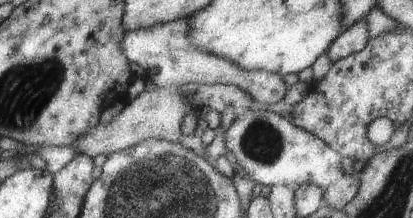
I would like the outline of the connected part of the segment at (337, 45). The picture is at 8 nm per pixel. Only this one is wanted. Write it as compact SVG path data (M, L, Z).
M364 19L353 23L351 27L346 28L346 32L342 32L327 51L330 61L338 62L346 56L353 53L361 52L362 48L369 42L368 24Z

